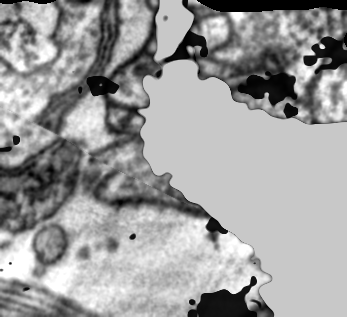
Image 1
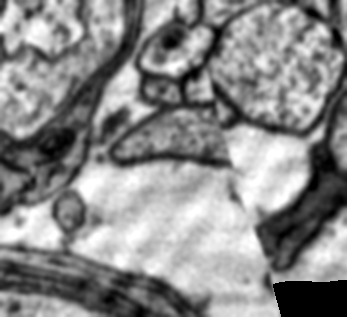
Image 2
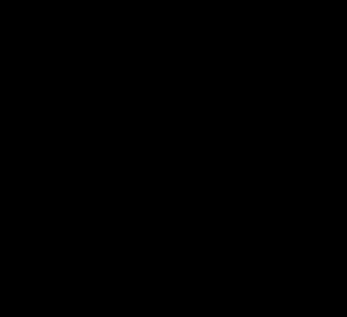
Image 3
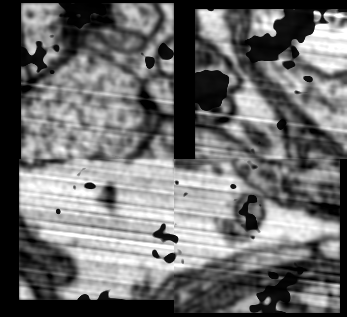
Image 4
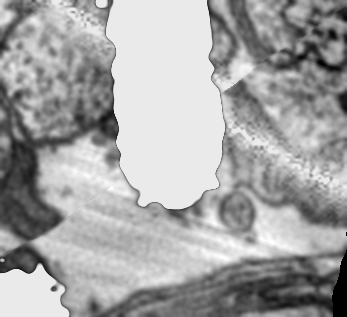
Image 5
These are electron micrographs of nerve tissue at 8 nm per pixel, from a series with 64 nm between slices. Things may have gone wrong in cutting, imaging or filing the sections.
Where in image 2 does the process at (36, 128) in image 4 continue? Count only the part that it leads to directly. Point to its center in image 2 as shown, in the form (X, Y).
(279, 65)

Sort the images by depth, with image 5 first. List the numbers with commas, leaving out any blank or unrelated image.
5, 1, 2, 4

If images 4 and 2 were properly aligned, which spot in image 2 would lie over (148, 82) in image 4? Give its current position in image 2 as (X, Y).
(214, 29)

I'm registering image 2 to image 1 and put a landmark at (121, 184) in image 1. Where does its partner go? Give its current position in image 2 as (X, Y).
(133, 144)

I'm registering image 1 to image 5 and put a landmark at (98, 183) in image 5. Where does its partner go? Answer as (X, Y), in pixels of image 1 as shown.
(227, 264)

